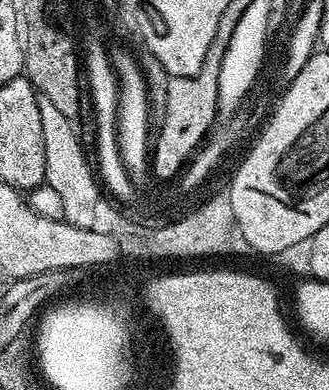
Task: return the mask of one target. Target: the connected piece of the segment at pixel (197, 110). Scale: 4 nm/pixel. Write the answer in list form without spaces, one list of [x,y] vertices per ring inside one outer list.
[[[232,34],[226,38],[212,36],[210,54],[204,56],[200,72],[191,78],[171,78],[168,84],[167,112],[161,120],[165,127],[162,142],[159,143],[159,173],[179,177],[184,167],[191,161],[194,149],[207,141],[208,133],[214,125],[217,114],[217,81],[220,75],[220,64],[224,60]]]

